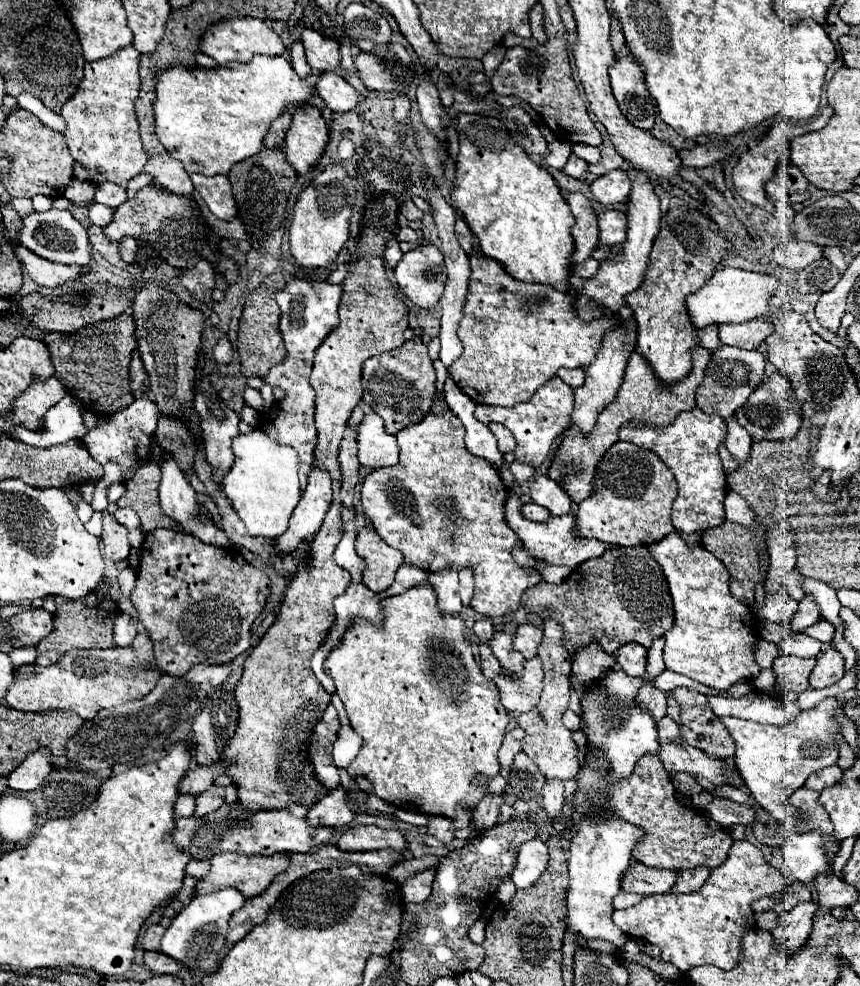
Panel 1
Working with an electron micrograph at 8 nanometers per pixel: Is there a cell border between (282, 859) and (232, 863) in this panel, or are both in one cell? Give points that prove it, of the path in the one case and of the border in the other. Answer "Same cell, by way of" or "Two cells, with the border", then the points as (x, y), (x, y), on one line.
Same cell, by way of (255, 871)

